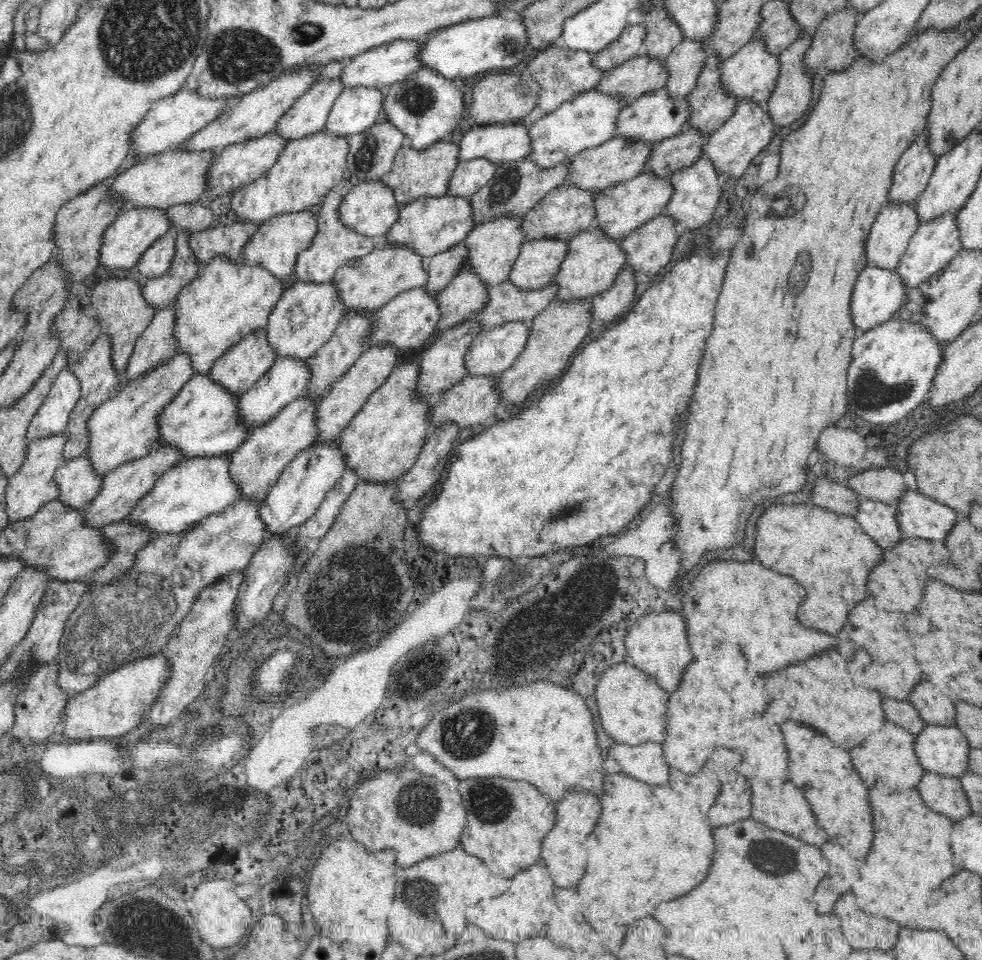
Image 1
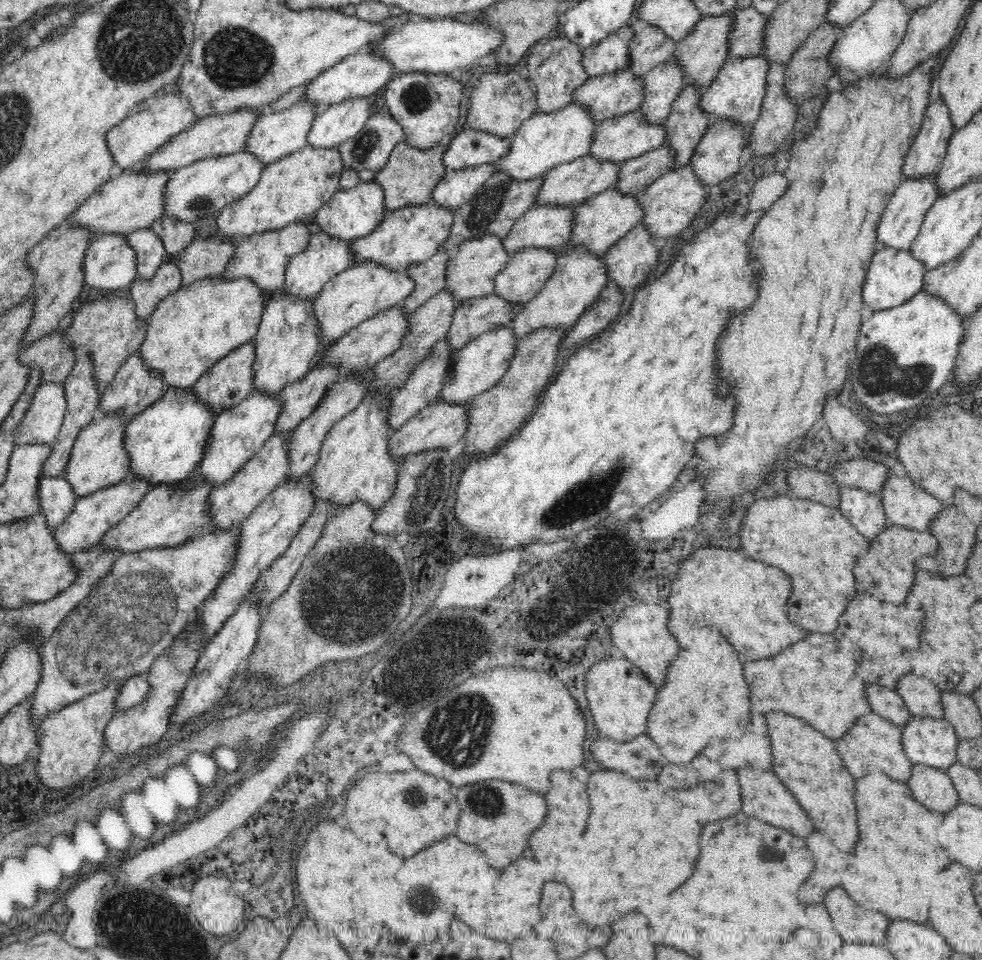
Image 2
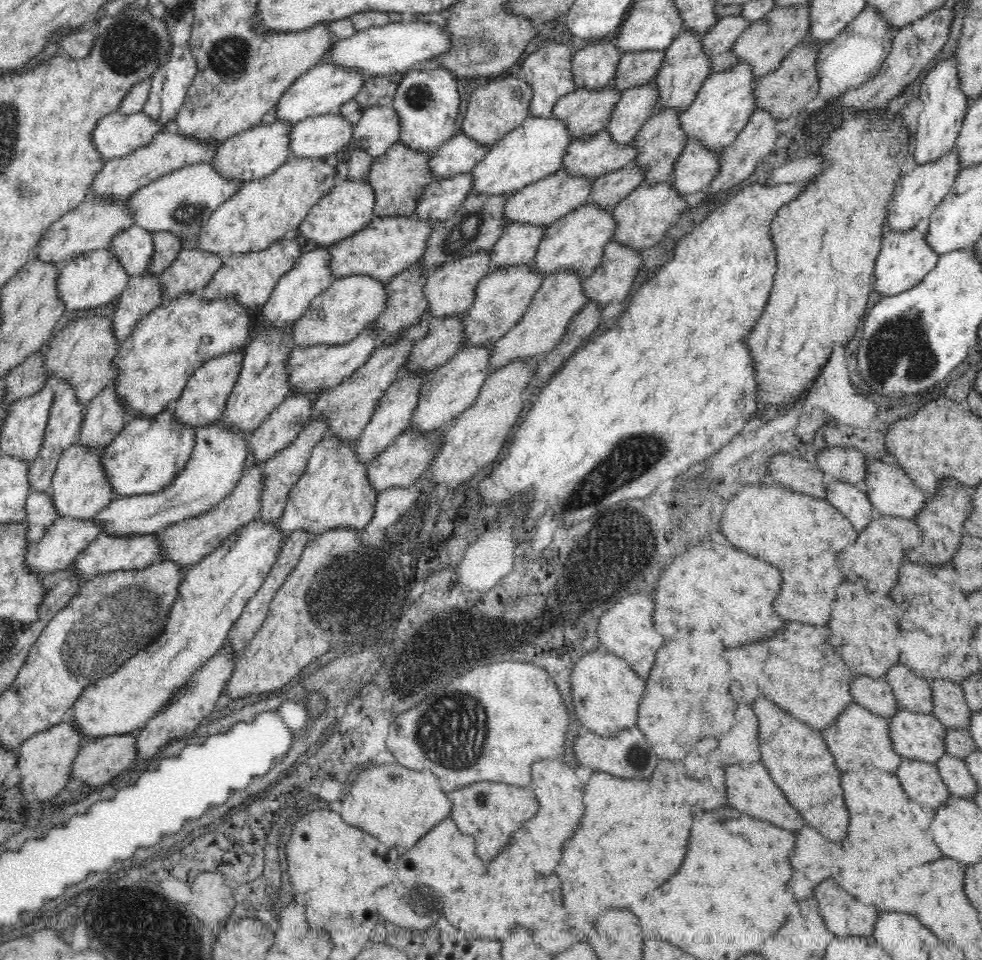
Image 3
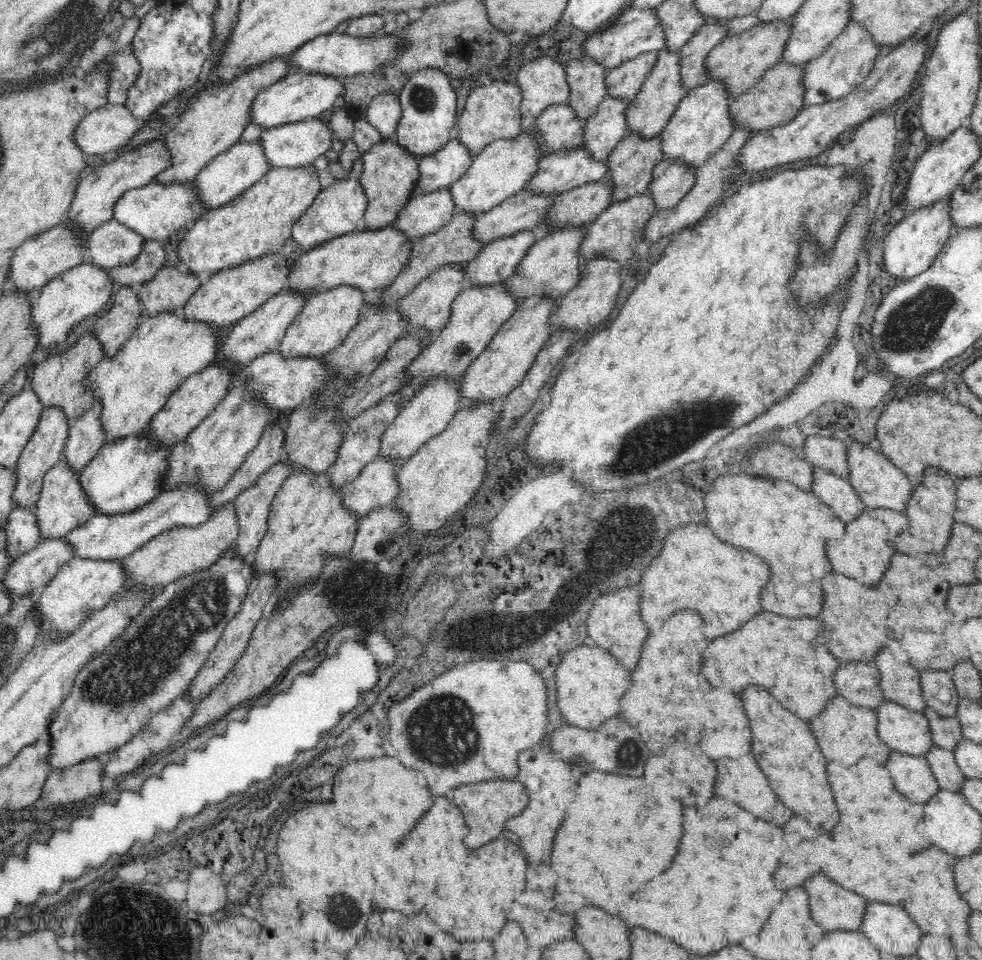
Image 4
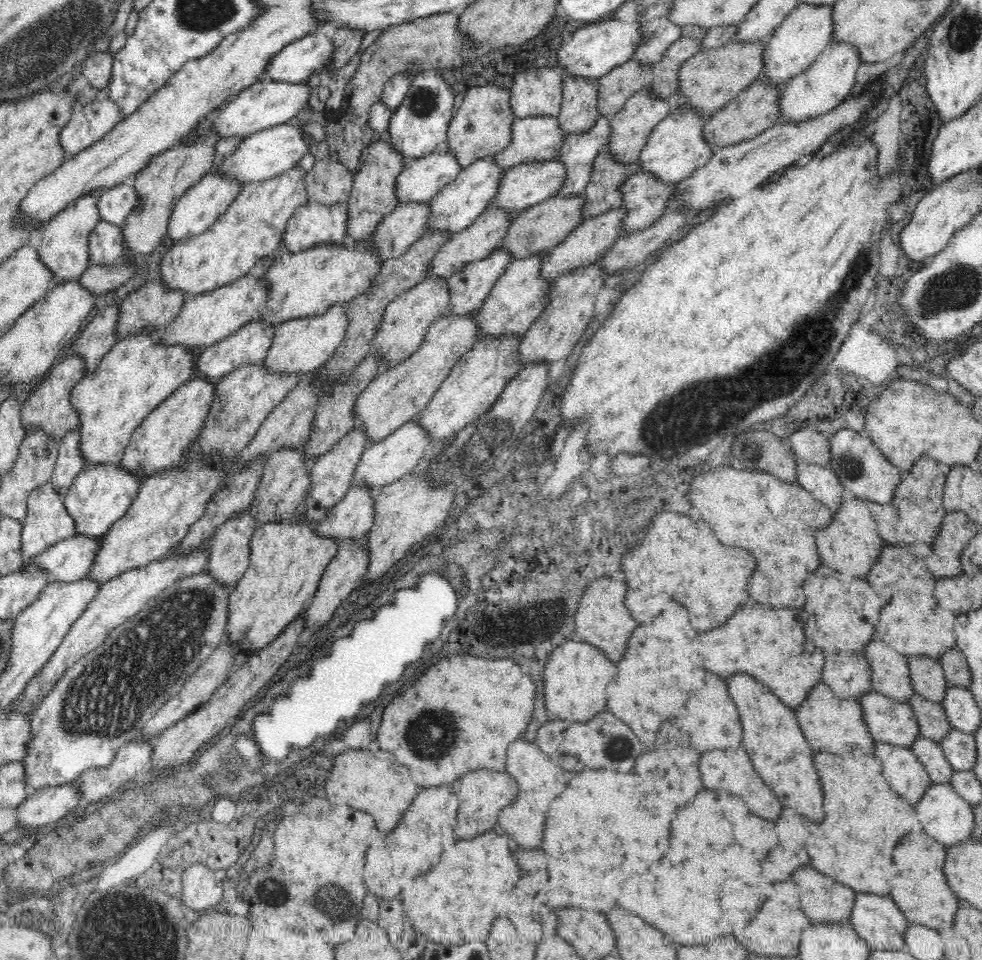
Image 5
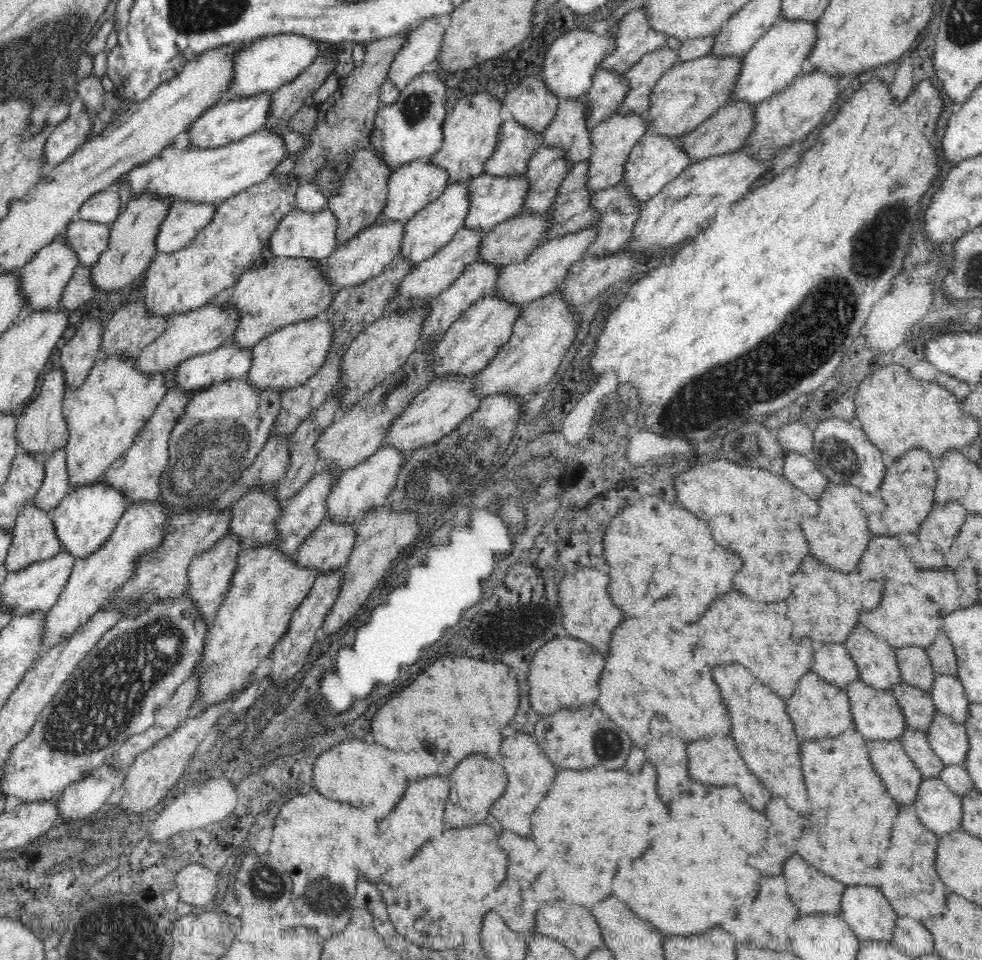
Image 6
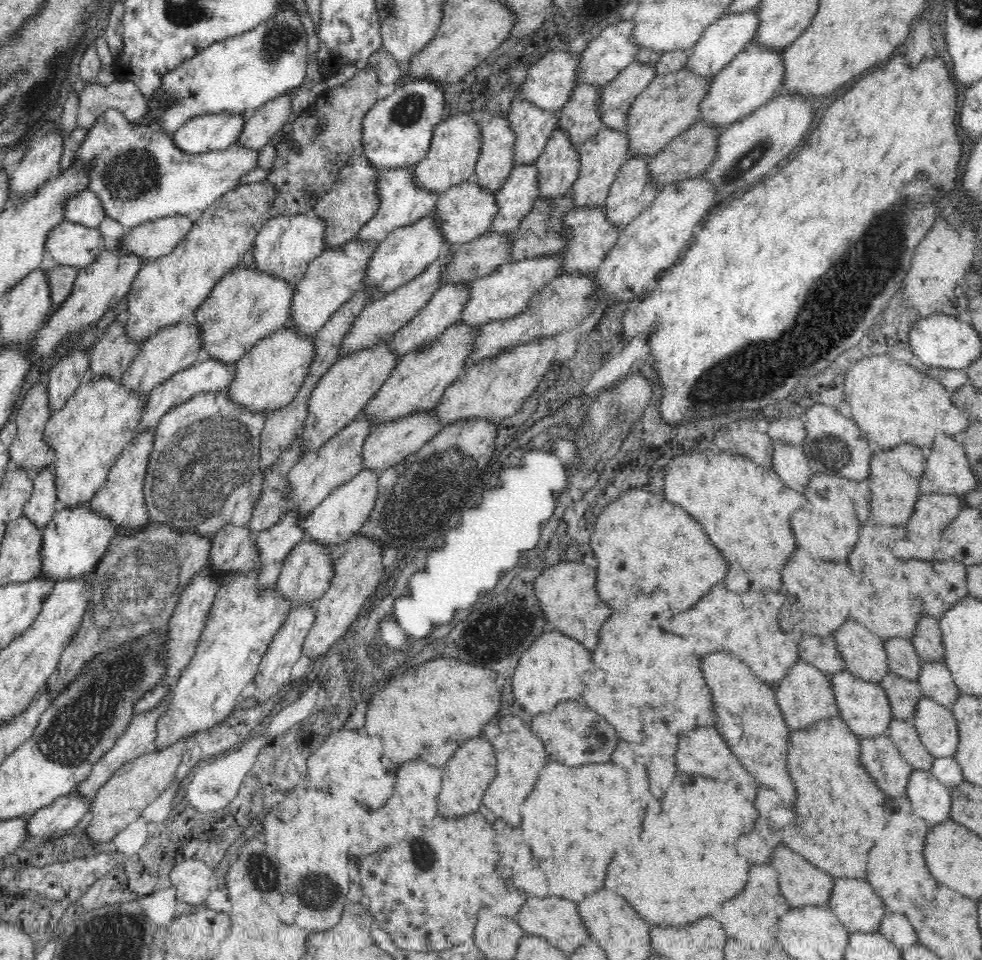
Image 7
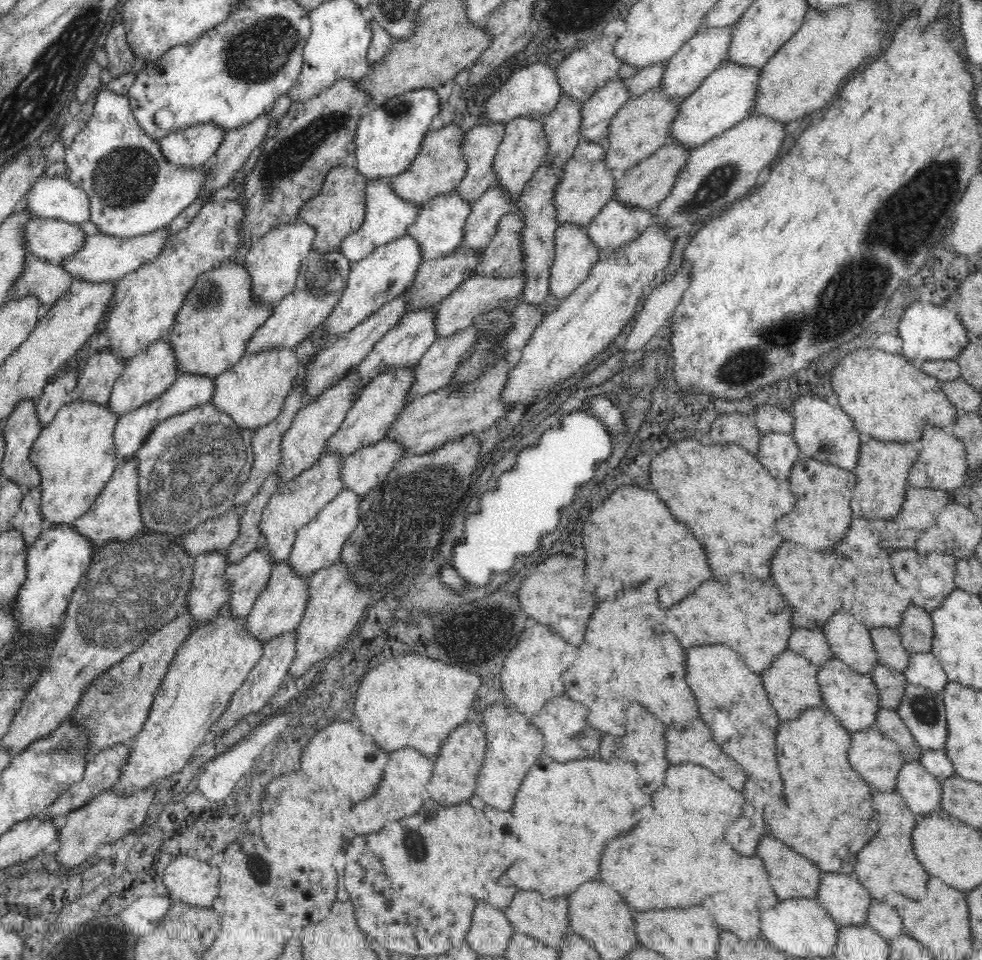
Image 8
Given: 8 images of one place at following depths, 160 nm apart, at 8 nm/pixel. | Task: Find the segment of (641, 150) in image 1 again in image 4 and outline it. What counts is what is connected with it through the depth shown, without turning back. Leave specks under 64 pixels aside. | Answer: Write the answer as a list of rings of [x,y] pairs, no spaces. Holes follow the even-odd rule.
[[[522,189],[515,196],[494,206],[488,212],[479,213],[476,222],[473,224],[473,238],[485,245],[500,237],[516,234],[516,232],[531,231],[538,224],[546,222],[547,212],[553,207],[556,197],[557,194],[530,194],[528,190]]]

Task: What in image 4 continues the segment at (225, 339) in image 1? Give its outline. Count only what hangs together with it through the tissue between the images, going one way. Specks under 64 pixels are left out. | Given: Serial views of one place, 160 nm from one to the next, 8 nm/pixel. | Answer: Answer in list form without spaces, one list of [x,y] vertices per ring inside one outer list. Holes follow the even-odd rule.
[[[180,309],[143,318],[114,356],[102,359],[82,381],[101,403],[106,442],[142,433],[168,397],[190,376],[216,361],[216,349],[229,328],[214,331],[205,323],[182,318]]]

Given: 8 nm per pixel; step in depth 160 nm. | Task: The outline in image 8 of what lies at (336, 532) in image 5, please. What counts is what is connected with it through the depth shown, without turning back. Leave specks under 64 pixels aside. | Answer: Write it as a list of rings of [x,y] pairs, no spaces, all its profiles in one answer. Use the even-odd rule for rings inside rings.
[[[288,559],[274,565],[268,586],[256,597],[252,610],[245,617],[249,634],[265,644],[282,632],[297,630],[309,601],[309,580],[310,577],[297,574],[297,571],[289,566]]]

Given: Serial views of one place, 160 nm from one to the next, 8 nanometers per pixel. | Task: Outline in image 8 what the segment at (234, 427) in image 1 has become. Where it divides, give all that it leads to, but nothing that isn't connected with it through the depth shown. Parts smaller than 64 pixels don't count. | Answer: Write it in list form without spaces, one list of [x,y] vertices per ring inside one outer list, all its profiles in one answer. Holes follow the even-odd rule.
[[[50,523],[27,548],[25,559],[26,578],[18,593],[18,602],[13,608],[13,618],[20,620],[22,632],[48,634],[50,626],[60,624],[70,596],[74,592],[95,552],[95,544],[68,523]]]

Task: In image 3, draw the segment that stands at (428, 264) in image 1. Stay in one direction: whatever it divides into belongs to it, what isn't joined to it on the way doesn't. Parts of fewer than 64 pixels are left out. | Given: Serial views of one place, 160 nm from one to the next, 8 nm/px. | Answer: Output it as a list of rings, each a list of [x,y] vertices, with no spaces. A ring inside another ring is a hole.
[[[415,263],[387,282],[387,307],[368,327],[379,330],[378,346],[392,342],[398,332],[413,326],[429,308],[423,288],[430,272]]]

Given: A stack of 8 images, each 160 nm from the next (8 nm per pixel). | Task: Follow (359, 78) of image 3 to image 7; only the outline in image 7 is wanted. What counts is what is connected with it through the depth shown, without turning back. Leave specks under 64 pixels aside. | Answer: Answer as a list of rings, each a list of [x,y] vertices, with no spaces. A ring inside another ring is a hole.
[[[208,114],[187,120],[171,134],[176,146],[185,154],[203,154],[236,146],[248,115]]]

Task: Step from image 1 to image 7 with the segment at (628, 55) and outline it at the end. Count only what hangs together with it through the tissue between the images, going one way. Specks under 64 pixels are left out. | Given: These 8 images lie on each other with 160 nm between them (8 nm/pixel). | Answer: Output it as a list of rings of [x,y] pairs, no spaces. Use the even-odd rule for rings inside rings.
[[[556,126],[552,130],[542,154],[535,160],[537,168],[538,197],[563,198],[573,188],[580,172],[578,145],[569,138],[567,131]]]

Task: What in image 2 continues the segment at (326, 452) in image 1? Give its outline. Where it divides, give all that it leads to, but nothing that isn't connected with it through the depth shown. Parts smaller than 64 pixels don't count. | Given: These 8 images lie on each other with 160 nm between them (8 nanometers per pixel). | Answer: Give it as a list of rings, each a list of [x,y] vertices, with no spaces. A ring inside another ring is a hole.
[[[311,472],[295,479],[294,482],[287,477],[282,486],[276,486],[275,491],[240,524],[241,534],[237,540],[237,552],[233,554],[233,569],[221,579],[217,588],[197,606],[194,612],[193,626],[201,627],[201,634],[205,639],[204,646],[216,632],[219,632],[227,619],[235,614],[236,608],[243,602],[251,588],[255,587],[256,580],[259,580],[276,558],[288,548],[300,527],[312,514],[316,501]]]

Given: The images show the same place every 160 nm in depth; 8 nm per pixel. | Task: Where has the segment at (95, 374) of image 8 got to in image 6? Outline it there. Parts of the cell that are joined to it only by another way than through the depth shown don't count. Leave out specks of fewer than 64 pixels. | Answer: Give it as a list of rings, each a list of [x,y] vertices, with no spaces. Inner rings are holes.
[[[144,300],[129,301],[103,327],[101,355],[125,354],[137,358],[145,346],[165,331],[168,318],[149,314]]]

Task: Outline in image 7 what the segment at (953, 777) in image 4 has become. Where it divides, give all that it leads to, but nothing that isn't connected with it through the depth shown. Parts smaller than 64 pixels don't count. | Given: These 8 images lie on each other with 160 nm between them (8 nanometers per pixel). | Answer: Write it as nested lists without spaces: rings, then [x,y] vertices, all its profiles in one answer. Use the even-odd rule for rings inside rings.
[[[892,718],[888,735],[897,744],[903,758],[914,769],[920,769],[921,771],[931,770],[935,758],[922,744],[913,720],[903,721]]]

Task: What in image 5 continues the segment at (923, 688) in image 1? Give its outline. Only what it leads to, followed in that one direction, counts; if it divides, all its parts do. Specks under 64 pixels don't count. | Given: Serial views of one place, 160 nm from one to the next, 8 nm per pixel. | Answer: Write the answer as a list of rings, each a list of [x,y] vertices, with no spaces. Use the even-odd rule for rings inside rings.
[[[872,638],[863,653],[872,667],[872,690],[908,704],[914,690],[907,656],[879,638]]]

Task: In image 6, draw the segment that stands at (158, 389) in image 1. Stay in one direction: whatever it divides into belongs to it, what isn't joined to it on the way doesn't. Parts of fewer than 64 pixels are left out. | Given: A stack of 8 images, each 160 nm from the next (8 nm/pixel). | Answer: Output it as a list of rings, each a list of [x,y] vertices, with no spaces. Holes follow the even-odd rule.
[[[32,498],[18,512],[11,530],[12,544],[5,560],[5,568],[9,572],[51,559],[62,550],[53,528],[53,517],[50,512],[37,508],[34,500]]]

